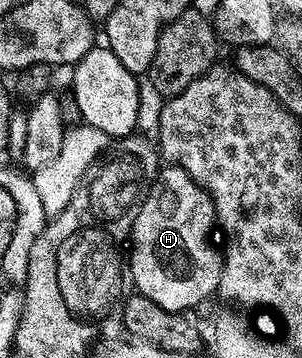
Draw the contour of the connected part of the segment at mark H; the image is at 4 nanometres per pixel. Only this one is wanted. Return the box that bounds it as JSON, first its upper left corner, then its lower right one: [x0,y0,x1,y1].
[127,166,223,312]

